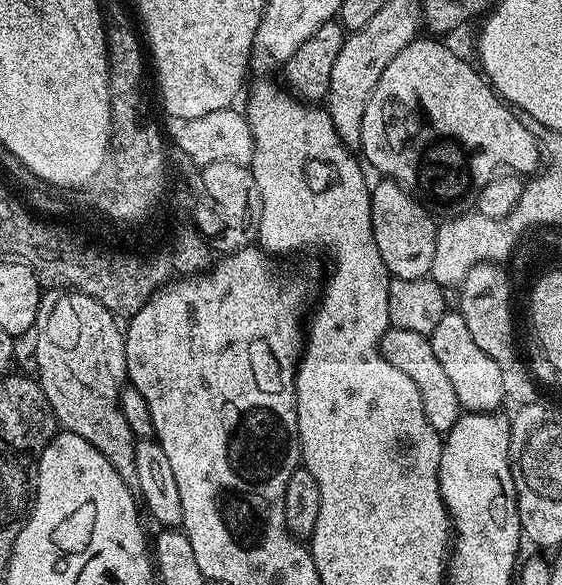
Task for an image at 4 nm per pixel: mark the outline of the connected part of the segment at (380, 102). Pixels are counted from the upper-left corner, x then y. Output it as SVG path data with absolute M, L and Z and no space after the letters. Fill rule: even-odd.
M425 37L413 39L407 47L400 49L400 53L396 53L396 57L392 57L392 61L388 61L388 69L384 69L384 73L380 73L380 81L376 81L376 89L372 89L372 97L368 97L368 105L364 109L364 121L360 129L360 152L362 151L363 155L361 155L361 158L367 164L370 162L379 171L377 173L379 176L392 179L401 187L405 187L411 192L419 193L418 191L423 191L424 194L431 195L434 199L458 199L465 191L472 190L471 192L473 192L475 189L480 189L484 184L489 183L491 179L495 178L496 172L499 169L505 169L510 173L517 173L519 176L533 176L540 167L540 143L537 138L534 140L533 133L521 123L523 120L516 114L515 108L511 107L486 82L481 70L473 62L471 62L472 64L465 63L452 48L445 47L442 41L439 41L437 38L426 38L430 39L425 39Z

